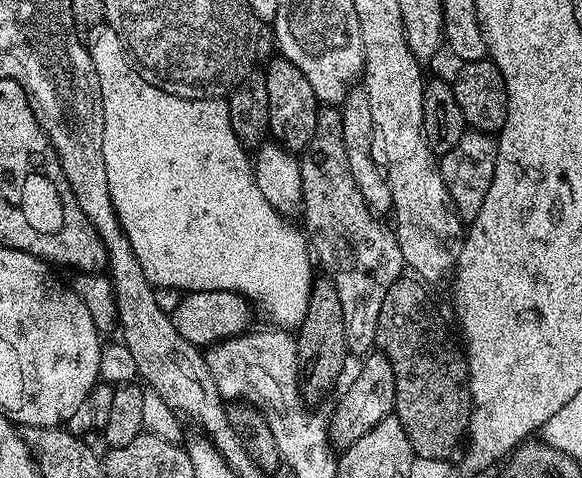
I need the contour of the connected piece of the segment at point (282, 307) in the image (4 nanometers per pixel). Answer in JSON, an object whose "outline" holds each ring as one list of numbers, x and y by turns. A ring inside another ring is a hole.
{"outline":[[106,22,90,29,89,36,103,103,101,154,105,154,109,194,145,278,155,288,178,288,184,293,235,291,271,312,272,325,283,330,298,329,313,287,313,253,306,235,300,229,298,232,258,190,248,149,233,134,226,99,186,100,145,82,142,72,129,59,123,39]]}

